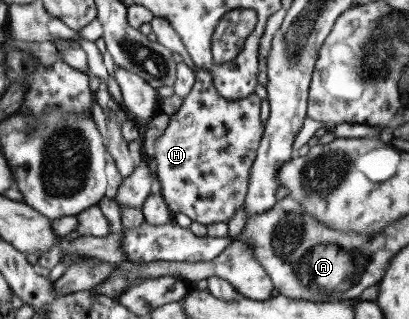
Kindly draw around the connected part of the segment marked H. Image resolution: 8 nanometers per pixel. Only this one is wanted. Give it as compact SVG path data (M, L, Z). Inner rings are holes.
M196 67L194 76L194 84L191 85L189 93L182 99L181 106L169 118L169 124L167 124L163 134L155 139L153 157L147 158L150 158L152 172L155 173L155 177L161 184L161 195L163 195L163 199L165 199L165 203L167 203L168 209L172 214L180 212L191 219L191 222L197 222L205 226L217 222L227 223L235 214L235 210L243 204L245 193L247 192L247 181L249 180L249 167L251 167L255 159L256 148L264 130L264 125L261 124L260 118L260 99L253 93L237 101L224 100L214 88L211 73L207 69Z

